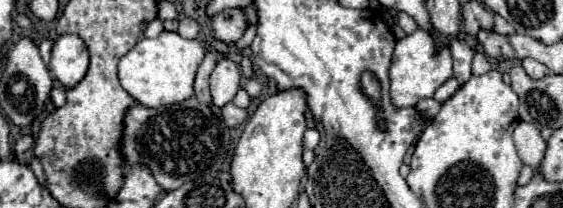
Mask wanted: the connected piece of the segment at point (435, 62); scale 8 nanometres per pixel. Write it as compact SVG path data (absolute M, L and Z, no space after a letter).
M415 30L413 34L397 40L393 62L389 68L389 80L391 80L391 102L395 108L411 108L417 106L423 98L433 98L435 90L445 84L453 76L453 60L449 48L443 48L439 54L435 54L435 42L431 34L425 30Z

